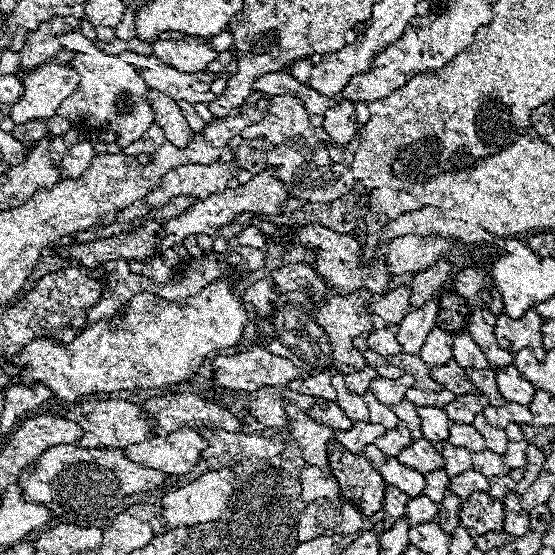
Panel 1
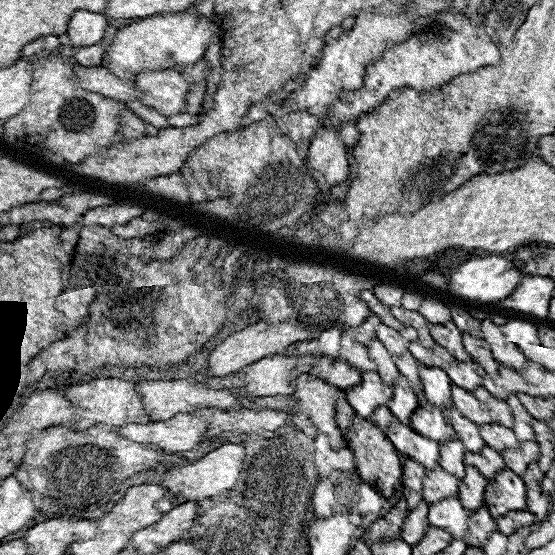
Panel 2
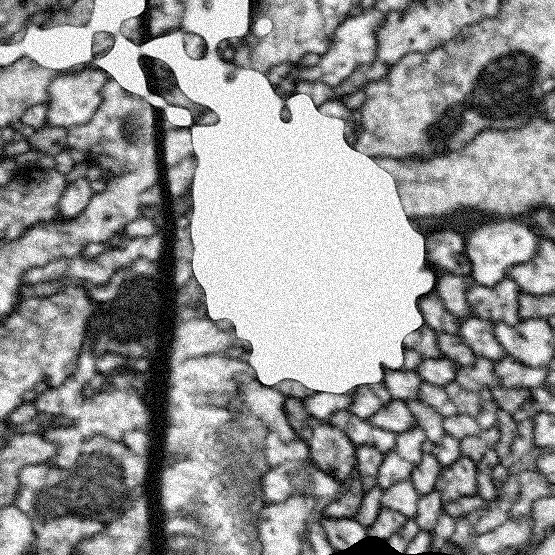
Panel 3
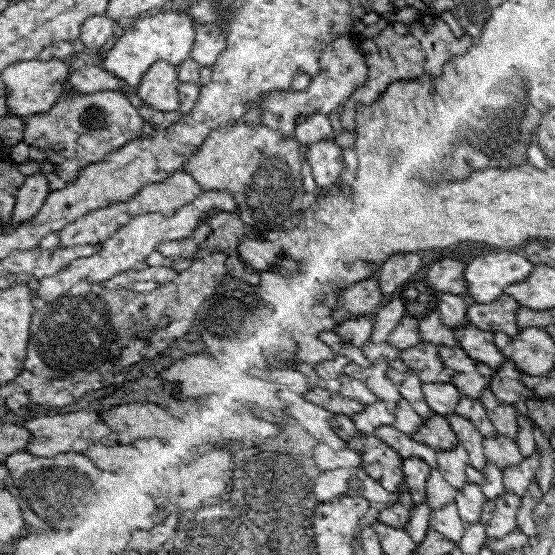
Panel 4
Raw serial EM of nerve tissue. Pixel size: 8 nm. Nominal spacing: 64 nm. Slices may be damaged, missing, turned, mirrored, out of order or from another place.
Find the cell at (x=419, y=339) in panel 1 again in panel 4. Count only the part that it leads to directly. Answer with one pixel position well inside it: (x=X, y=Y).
(x=390, y=316)

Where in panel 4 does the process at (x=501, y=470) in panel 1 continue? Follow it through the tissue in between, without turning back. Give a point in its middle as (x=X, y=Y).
(x=501, y=452)

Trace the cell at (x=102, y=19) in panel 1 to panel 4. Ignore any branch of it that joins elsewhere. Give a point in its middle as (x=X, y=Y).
(x=95, y=32)

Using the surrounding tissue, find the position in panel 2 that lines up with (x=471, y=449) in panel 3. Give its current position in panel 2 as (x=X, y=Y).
(x=513, y=460)

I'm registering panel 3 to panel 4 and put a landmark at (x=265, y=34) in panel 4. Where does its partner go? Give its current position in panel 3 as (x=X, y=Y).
(x=285, y=17)

